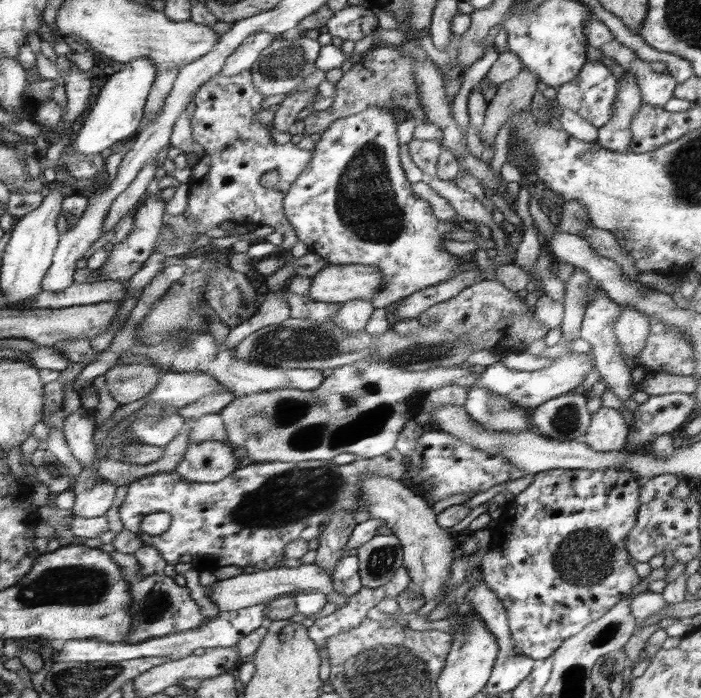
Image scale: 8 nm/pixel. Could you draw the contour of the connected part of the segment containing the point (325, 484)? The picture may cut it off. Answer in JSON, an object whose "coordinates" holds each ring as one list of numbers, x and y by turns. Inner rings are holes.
{"coordinates":[[392,450,388,455,376,458,359,458,351,464,336,466,332,461,305,461,288,463,265,461,252,463,239,468,233,475,220,483,209,484,183,480,178,473,159,473,148,476,130,484,126,499,120,508,120,519,124,529,141,538,142,544,153,546,160,551,168,564,191,562,199,570,217,573,221,567,254,566,260,570,272,570,284,567,280,561,284,556,284,547,292,540,311,540,324,532,330,516,340,510,357,511,357,483,367,476,391,477,393,480,404,481,407,465,405,457],[156,512,166,512,172,518,168,530,161,536,150,536,142,532,142,520]]}

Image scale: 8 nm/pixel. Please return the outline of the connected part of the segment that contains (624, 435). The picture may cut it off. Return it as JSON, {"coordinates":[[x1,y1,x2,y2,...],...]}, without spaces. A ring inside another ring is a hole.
{"coordinates":[[600,407,591,413,591,423,581,439,595,452,620,452,629,440,629,426,619,410]]}

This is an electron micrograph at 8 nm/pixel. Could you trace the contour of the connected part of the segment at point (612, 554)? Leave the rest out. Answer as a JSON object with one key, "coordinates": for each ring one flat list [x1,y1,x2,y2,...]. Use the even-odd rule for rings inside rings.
{"coordinates":[[555,469,550,471,545,471,542,473,537,473,533,476,532,483,526,490,520,492,517,496,514,496,508,504,506,504,501,521,494,527,495,536,493,537,492,544,488,552,483,556,481,562,481,572,483,573,483,582,485,586,494,592,496,596,500,600,503,601,503,604,507,608,508,614,508,626,510,626,510,632,512,632,512,640,514,640,514,644,516,644,516,652,520,652,520,654,524,654,524,656,532,657,536,662,547,659,550,657,562,642,568,640,568,638,574,636,574,634,580,632,584,627,588,626,588,624,594,622,594,620,600,619,600,617,604,616,608,610,610,610,616,603,619,603,622,599,628,599,628,596,632,595,632,592,635,591,635,588,640,585,641,578,636,573,635,567,629,563,629,558,631,557,630,553,627,550,627,539,630,536,631,531,634,530,635,524,637,523,639,508,641,507,640,502,640,491,642,489,642,482,646,482,647,480,640,480,636,478,634,473,630,473,627,471,620,471,619,469,611,469,604,471,582,471,582,470,565,470,565,469]]}

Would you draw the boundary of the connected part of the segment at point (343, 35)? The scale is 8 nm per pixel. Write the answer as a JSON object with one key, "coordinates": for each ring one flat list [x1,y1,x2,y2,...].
{"coordinates":[[352,6,341,12,334,13,325,26,328,27,328,33,332,35,335,41,344,42,346,40,352,40,356,43,378,29,378,19,371,8]]}

